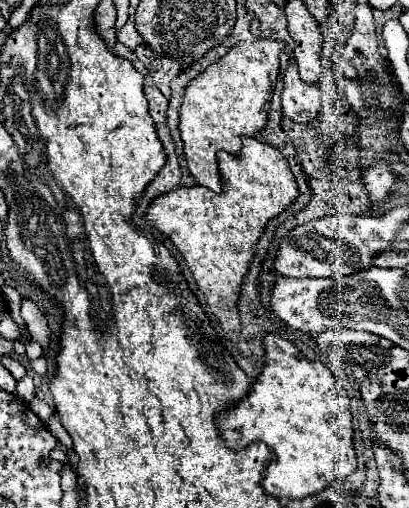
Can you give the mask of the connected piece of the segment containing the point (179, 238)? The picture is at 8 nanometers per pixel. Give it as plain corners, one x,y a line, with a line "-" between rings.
242,136
240,154
220,150
218,166
222,176
220,194
200,184
190,188
178,186
152,200
144,214
144,222
174,242
220,326
236,336
240,332
236,300
252,250
266,222
288,208
288,204
298,196
298,188
286,158
274,146
256,138

